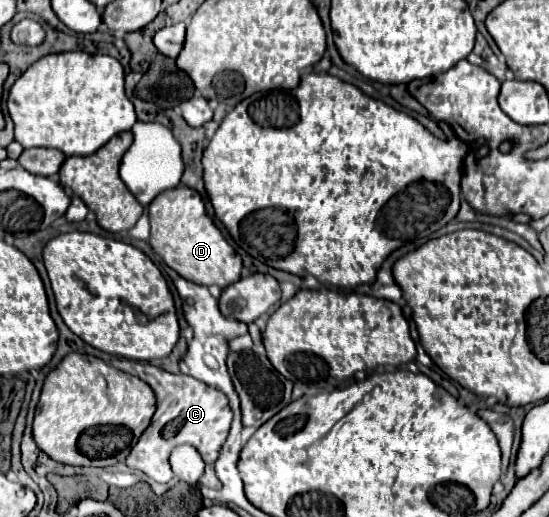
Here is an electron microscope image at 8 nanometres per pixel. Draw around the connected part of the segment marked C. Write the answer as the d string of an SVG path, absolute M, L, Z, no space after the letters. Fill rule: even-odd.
M112 359L112 365L124 373L130 373L134 377L140 377L146 381L154 395L156 395L156 413L148 425L148 429L142 433L138 439L136 447L130 451L126 465L132 469L138 469L152 477L158 483L168 483L170 481L170 453L178 445L194 445L202 459L206 463L214 463L216 457L220 455L220 447L224 439L228 437L230 421L232 421L232 411L228 407L228 399L224 393L220 393L214 387L208 387L206 383L184 375L184 373L168 373L160 367L132 361L132 359Z

